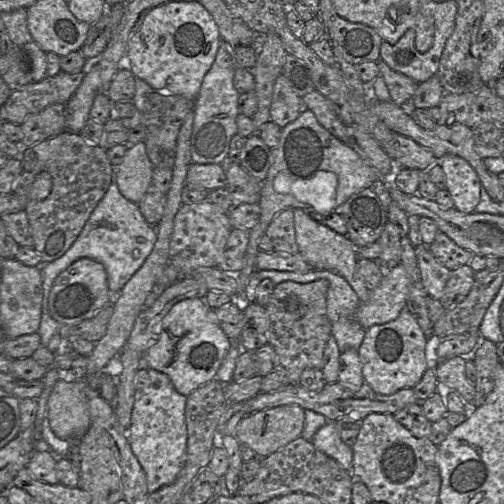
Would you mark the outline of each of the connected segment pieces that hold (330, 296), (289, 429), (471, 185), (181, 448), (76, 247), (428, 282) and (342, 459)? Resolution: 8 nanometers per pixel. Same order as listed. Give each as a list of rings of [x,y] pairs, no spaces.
[[[256,270],[260,280],[270,279],[275,285],[283,281],[294,281],[297,283],[309,283],[320,279],[329,282],[326,296],[327,317],[331,324],[331,333],[335,337],[340,353],[348,349],[358,350],[363,341],[365,331],[357,320],[357,311],[360,300],[345,278],[325,270],[311,270],[307,273],[279,270]]]
[[[296,404],[265,409],[245,416],[235,429],[240,444],[250,447],[256,457],[265,458],[301,437],[305,409]]]
[[[447,154],[438,160],[446,177],[454,208],[463,213],[475,212],[480,201],[481,181],[475,169],[464,158]]]
[[[143,356],[139,368],[147,370],[150,385],[135,392],[127,439],[133,454],[145,472],[150,494],[162,486],[173,483],[185,464],[187,448],[185,406],[187,396],[176,391],[167,375],[149,367]]]
[[[113,181],[107,189],[105,195],[97,204],[95,209],[90,214],[87,222],[85,223],[82,231],[71,247],[58,259],[49,262],[42,269],[42,315],[40,326],[37,333],[41,338],[41,345],[47,346],[51,338],[59,334],[61,327],[68,326],[62,325],[54,320],[48,312],[48,297],[56,277],[67,269],[72,263],[80,258],[90,258],[101,263],[107,273],[108,288],[113,296],[117,295],[129,279],[141,268],[150,253],[152,252],[157,240],[156,227],[149,225],[142,216],[139,207],[136,203],[127,200],[119,191],[117,184]]]
[[[423,244],[416,247],[416,253],[423,287],[430,297],[440,300],[451,270],[442,265],[430,252],[429,247]]]
[[[328,421],[311,440],[316,449],[336,460],[347,472],[352,472],[353,451],[338,433],[335,422]]]

